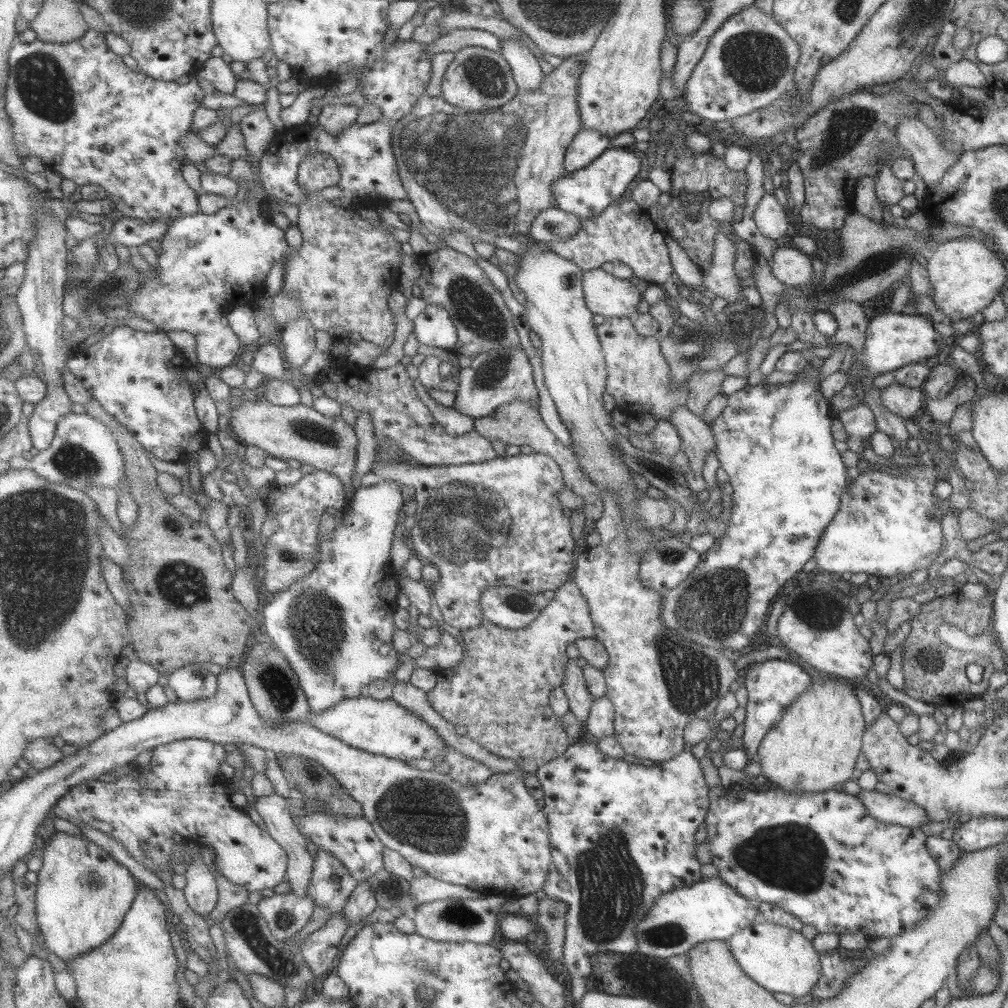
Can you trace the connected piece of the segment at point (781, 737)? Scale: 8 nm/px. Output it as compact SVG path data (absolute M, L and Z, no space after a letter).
M816 675L809 688L784 710L783 716L761 739L756 752L756 762L761 768L761 779L782 788L785 792L823 792L848 780L862 745L865 732L862 709L847 680Z

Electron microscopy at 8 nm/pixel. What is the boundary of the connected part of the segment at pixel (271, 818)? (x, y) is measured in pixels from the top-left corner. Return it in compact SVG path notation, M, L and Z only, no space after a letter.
M273 793L273 796L259 796L256 797L255 809L263 818L266 828L271 833L271 836L279 842L279 845L285 848L287 855L289 855L289 870L287 870L287 882L290 885L291 892L295 893L297 897L309 896L309 887L313 881L313 872L315 867L315 860L309 852L307 846L307 837L302 833L299 828L295 817L295 811L290 806L288 798Z

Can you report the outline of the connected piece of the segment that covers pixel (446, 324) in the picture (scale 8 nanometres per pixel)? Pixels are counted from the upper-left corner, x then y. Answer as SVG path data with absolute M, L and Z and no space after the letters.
M430 304L413 322L419 343L446 351L457 348L458 326L446 308Z

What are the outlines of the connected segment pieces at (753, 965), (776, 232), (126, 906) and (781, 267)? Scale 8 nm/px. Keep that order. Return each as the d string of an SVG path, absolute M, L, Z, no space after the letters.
M755 919L751 926L732 934L728 949L740 969L758 986L769 993L787 994L795 1000L811 995L820 975L820 954L813 950L810 940L799 931Z
M763 193L752 214L758 231L767 238L781 238L787 230L785 210L777 203L773 194Z
M56 831L46 844L42 869L38 872L37 919L43 941L65 964L103 946L121 929L129 910L133 907L140 884L133 878L127 866L119 864L103 848L88 841L84 836Z
M777 247L770 269L773 276L787 287L796 288L809 284L813 278L810 255L796 248Z

